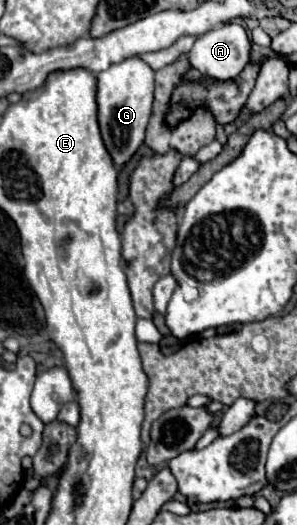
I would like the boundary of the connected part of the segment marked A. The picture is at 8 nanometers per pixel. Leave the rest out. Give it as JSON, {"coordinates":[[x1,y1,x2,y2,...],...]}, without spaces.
{"coordinates":[[223,23,215,29,203,33,201,37,197,37,197,41,195,41,193,49,187,53,187,57,189,57,191,67,195,67,197,71,201,71,207,77,215,77,215,79,223,81,223,79,231,79,243,71,243,67,251,59,251,43,249,43,247,31,241,25]]}

